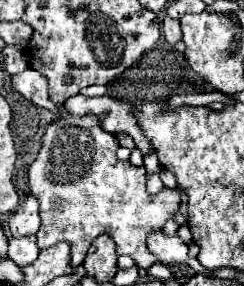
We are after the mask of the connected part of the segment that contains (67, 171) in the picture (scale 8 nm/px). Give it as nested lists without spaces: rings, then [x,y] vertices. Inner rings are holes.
[[[66,115],[52,121],[42,137],[38,157],[28,169],[28,183],[40,203],[42,225],[38,247],[48,249],[60,241],[72,247],[72,267],[78,267],[92,241],[108,233],[116,241],[118,255],[130,255],[138,269],[150,269],[156,257],[146,247],[146,237],[162,229],[176,215],[182,197],[178,189],[162,189],[150,195],[146,191],[146,169],[116,157],[118,141],[106,133],[94,115]]]

